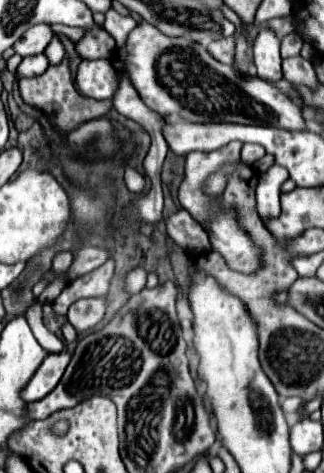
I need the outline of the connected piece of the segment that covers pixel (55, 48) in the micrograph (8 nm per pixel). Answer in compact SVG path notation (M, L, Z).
M52 37L52 41L44 49L44 55L48 55L50 65L58 65L64 59L64 47L62 47L62 43L60 43L58 37Z

